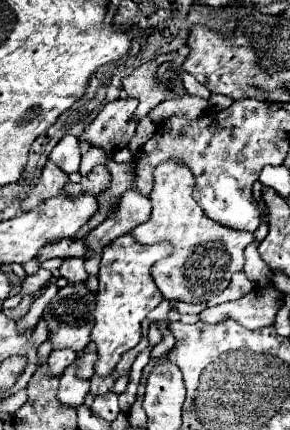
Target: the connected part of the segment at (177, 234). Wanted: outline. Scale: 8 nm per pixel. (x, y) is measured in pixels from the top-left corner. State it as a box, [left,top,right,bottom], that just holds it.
[132,161,252,303]

